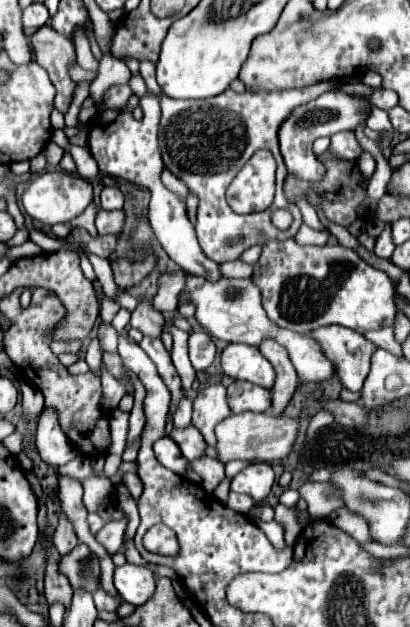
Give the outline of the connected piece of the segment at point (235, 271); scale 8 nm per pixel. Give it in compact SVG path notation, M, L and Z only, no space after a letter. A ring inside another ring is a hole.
M232 261L232 263L220 264L220 273L226 277L250 277L252 275L252 265L244 261Z

